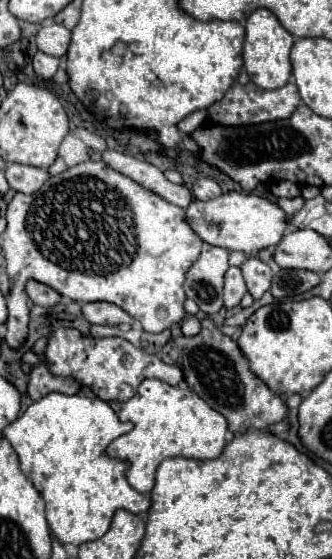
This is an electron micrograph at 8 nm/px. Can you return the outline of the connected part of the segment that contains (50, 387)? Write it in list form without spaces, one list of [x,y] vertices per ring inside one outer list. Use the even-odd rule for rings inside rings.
[[[35,365],[33,371],[29,373],[29,385],[27,385],[27,393],[33,401],[41,399],[43,395],[47,393],[67,393],[67,395],[75,395],[79,393],[81,385],[79,381],[75,379],[69,379],[69,377],[57,377],[57,375],[51,375],[47,371],[45,365]]]

